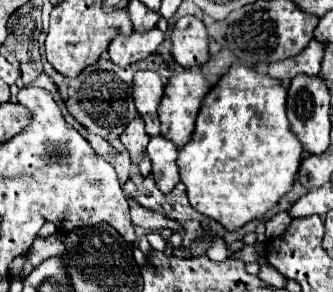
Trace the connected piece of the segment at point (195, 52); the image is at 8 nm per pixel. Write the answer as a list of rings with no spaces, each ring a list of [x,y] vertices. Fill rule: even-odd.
[[[183,16],[177,20],[171,34],[171,54],[175,62],[183,68],[191,68],[193,64],[205,64],[209,60],[209,36],[203,20],[195,16]]]

